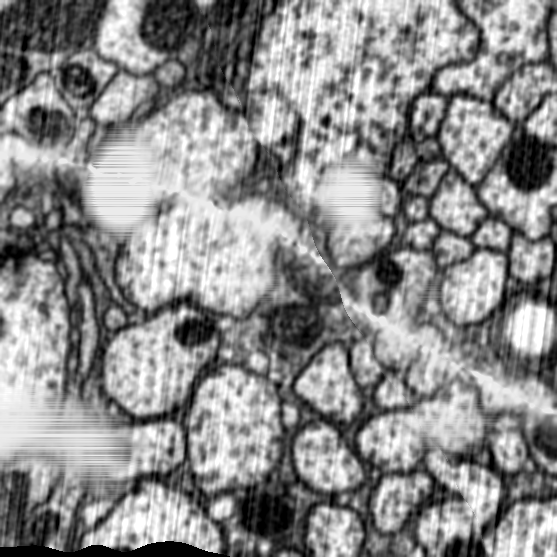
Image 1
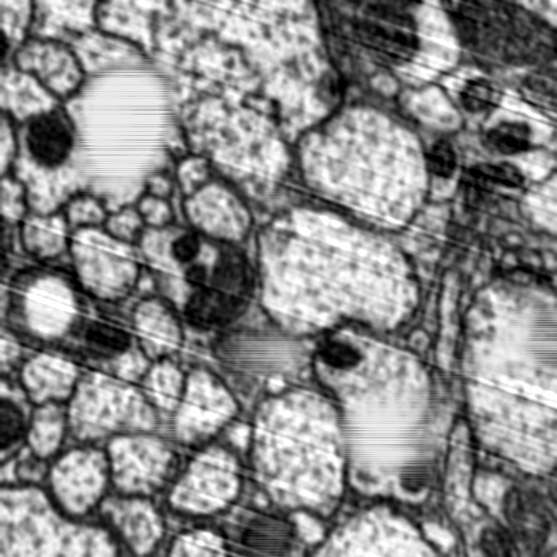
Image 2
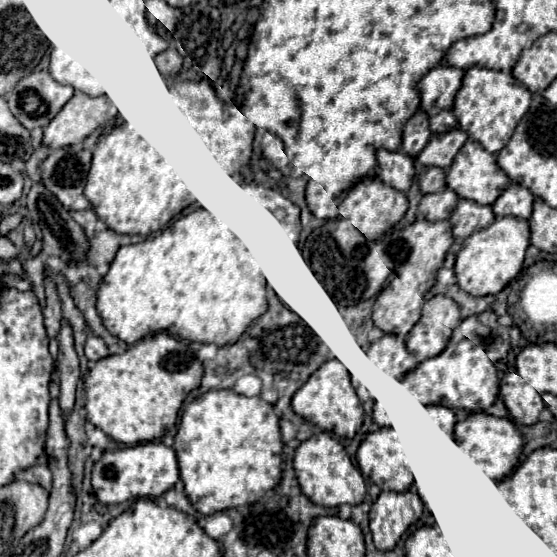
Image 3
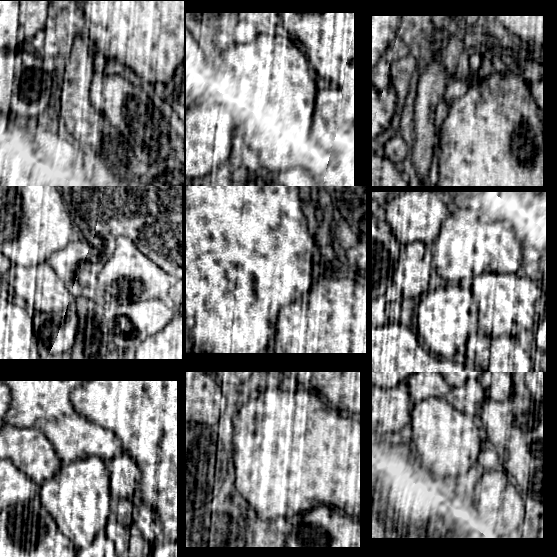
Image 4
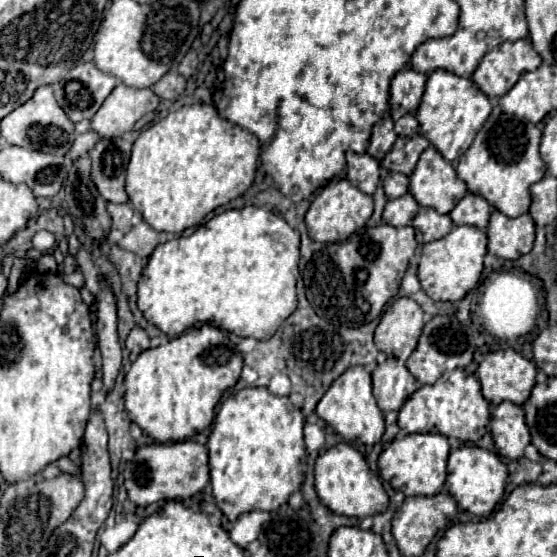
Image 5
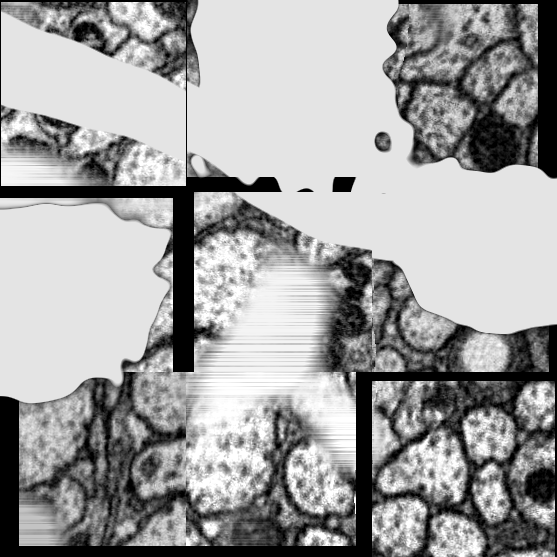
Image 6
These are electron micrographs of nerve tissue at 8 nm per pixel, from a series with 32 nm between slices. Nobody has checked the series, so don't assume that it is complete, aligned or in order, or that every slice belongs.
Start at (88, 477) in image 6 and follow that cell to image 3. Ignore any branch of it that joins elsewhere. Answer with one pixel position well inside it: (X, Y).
(39, 474)

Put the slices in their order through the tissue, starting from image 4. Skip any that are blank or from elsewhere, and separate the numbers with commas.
4, 2, 5, 1, 3, 6

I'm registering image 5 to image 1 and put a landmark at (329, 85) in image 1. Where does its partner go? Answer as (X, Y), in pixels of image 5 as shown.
(307, 62)

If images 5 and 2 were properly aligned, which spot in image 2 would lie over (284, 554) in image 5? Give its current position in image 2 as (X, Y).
(272, 554)

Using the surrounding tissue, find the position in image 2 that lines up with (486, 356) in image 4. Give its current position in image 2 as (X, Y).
(118, 516)

